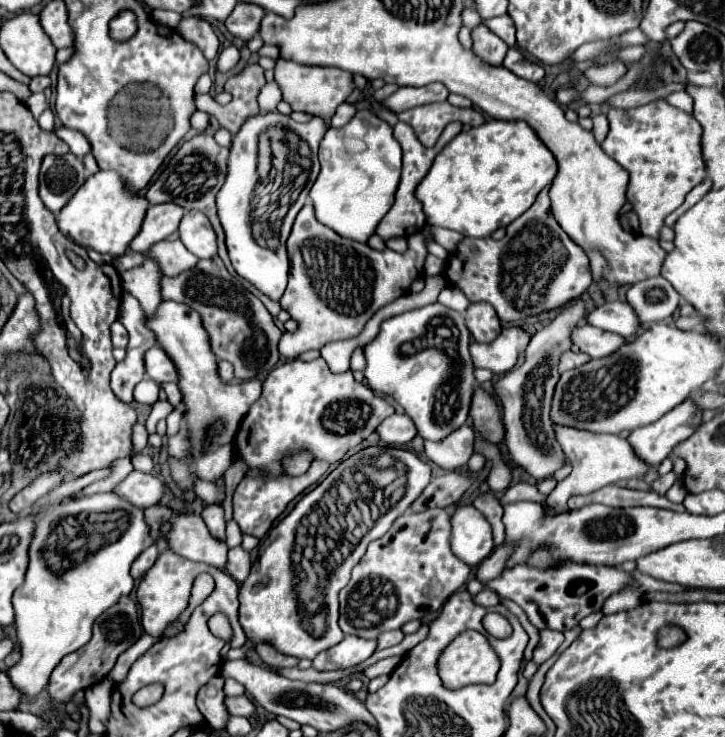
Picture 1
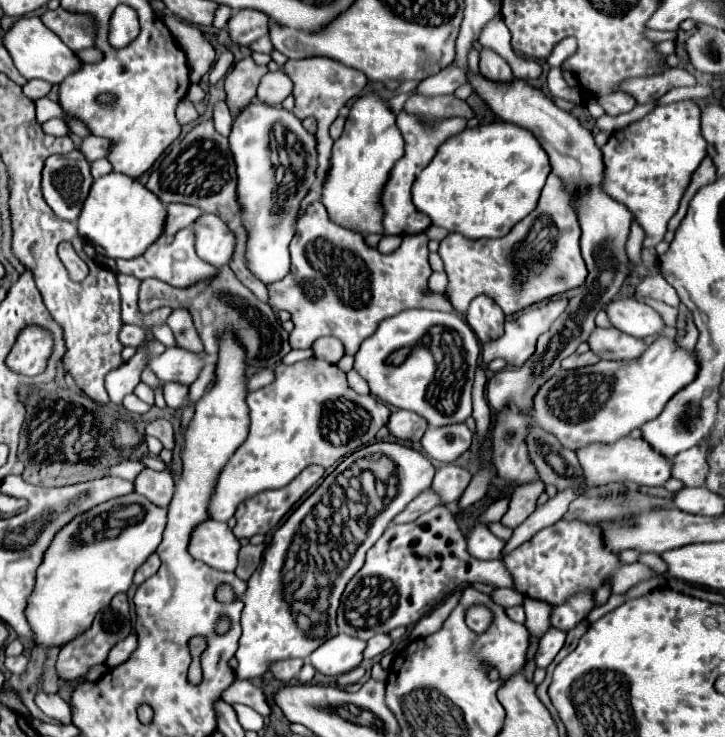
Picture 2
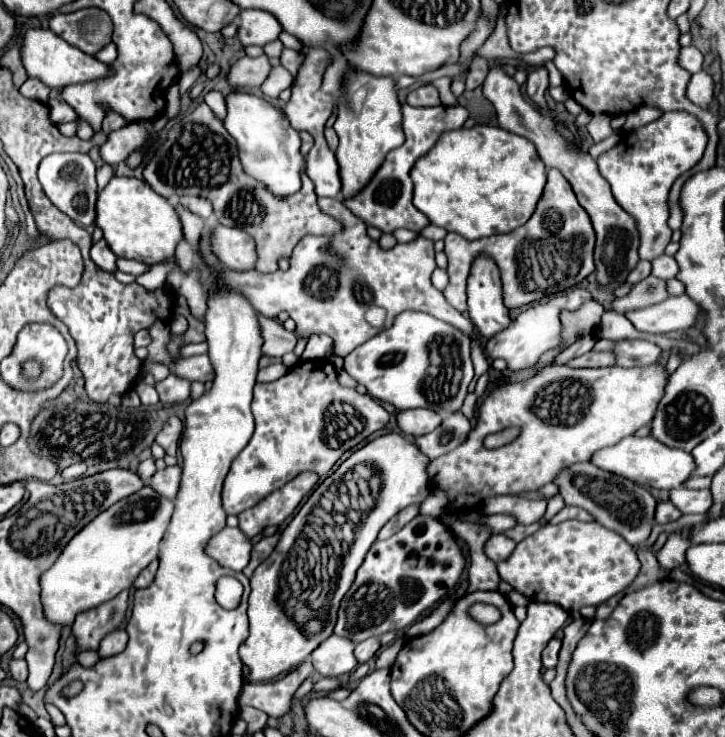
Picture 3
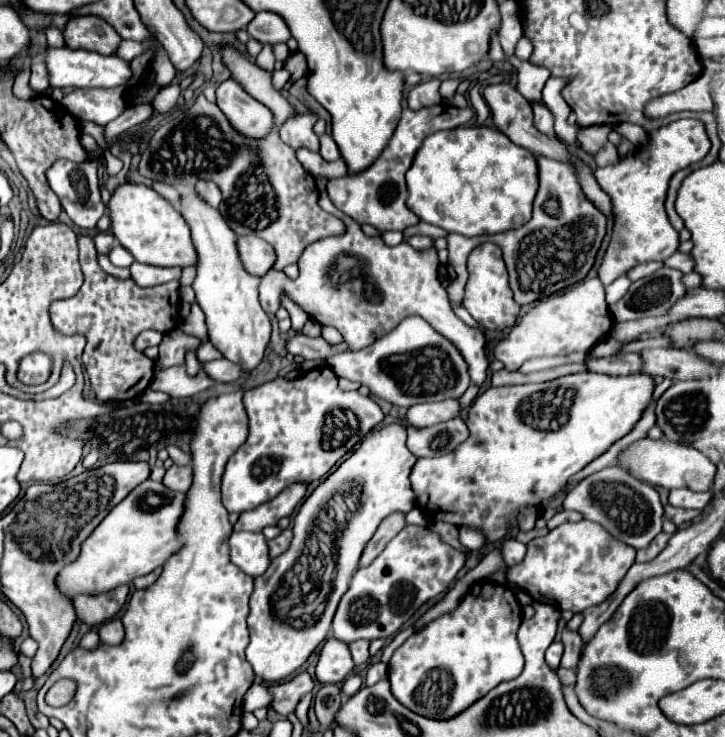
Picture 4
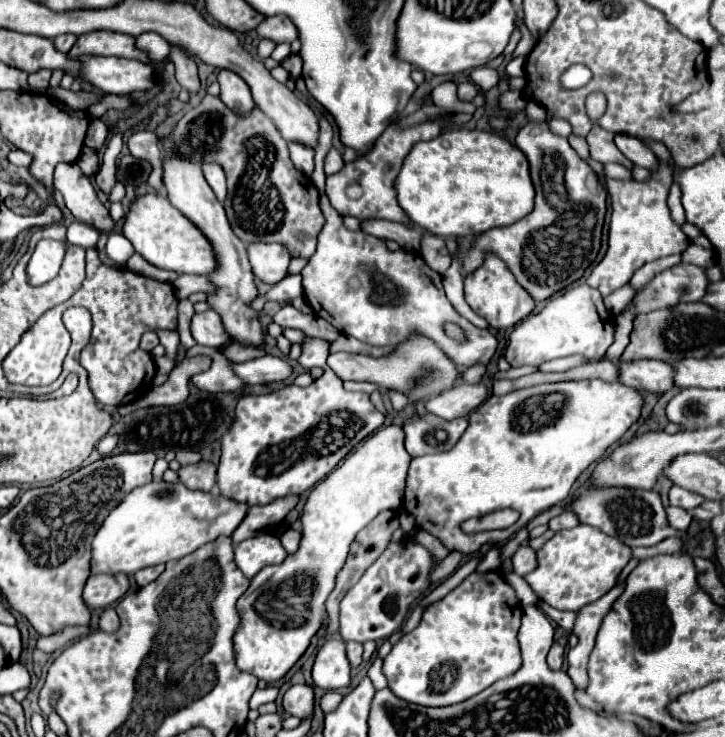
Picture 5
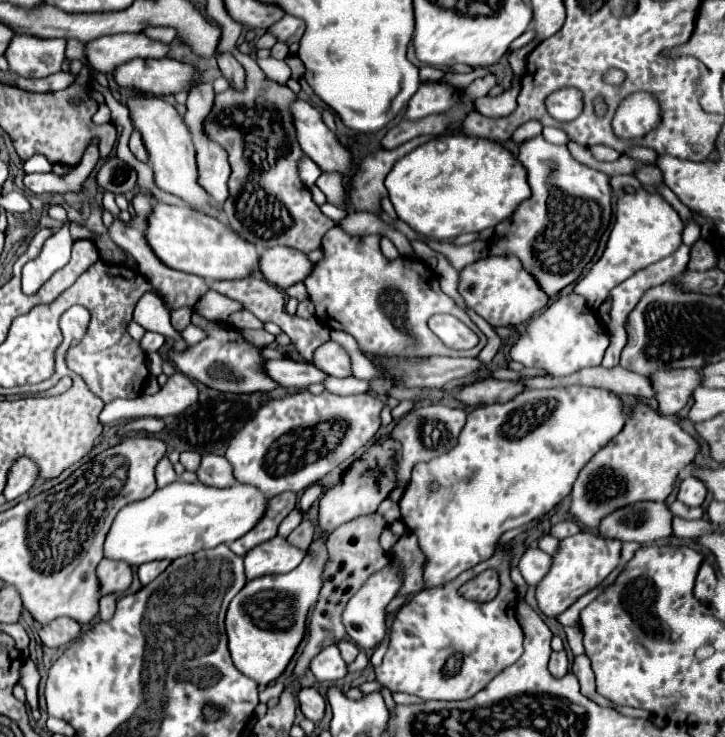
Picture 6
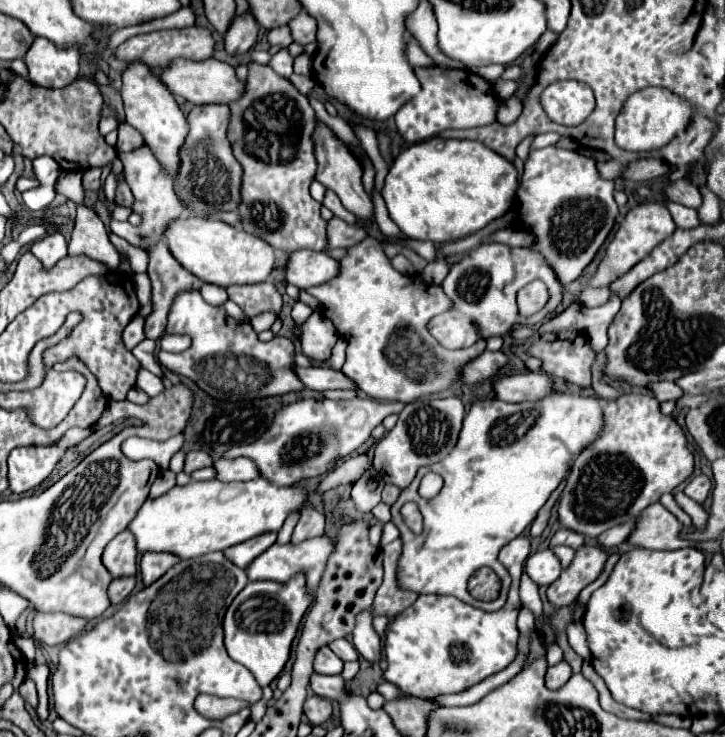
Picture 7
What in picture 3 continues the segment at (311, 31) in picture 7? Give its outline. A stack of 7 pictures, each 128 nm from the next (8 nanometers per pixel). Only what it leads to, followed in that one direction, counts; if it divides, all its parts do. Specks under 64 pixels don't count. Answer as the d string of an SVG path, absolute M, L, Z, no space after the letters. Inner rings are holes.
M240 10L238 14L238 40L242 46L264 46L280 36L278 20L264 10Z

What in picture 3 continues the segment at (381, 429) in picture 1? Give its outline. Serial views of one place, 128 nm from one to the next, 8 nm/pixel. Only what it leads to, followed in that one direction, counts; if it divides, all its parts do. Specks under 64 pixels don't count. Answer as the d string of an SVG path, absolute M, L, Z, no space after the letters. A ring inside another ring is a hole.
M414 408L414 410L400 410L396 414L396 422L398 422L398 428L412 436L412 438L418 438L418 436L424 436L428 432L432 432L440 422L440 414L432 412L432 410L422 410L422 408Z

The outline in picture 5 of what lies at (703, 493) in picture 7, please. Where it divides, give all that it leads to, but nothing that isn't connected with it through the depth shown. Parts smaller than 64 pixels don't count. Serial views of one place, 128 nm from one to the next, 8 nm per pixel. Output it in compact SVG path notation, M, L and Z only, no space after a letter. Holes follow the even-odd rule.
M676 486L670 488L670 506L690 510L690 508L700 506L702 502L704 502L704 496L700 496L700 494L694 494L694 492L688 492L684 488L676 488Z

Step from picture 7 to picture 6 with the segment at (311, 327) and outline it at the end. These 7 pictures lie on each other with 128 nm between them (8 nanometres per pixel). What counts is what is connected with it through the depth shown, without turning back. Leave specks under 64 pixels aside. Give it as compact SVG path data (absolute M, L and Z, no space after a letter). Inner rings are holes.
M330 340L330 344L324 344L316 350L316 356L314 356L314 364L330 374L330 376L336 376L336 378L346 378L346 376L352 376L352 360L350 360L350 354L336 342Z

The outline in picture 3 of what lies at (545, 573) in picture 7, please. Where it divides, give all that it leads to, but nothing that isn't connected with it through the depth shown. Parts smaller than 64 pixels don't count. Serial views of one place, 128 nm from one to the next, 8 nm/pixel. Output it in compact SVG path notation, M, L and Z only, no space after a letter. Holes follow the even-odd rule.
M492 534L488 538L488 542L484 544L484 554L492 560L492 562L500 562L500 560L506 560L512 550L516 548L516 542L506 538L504 534Z

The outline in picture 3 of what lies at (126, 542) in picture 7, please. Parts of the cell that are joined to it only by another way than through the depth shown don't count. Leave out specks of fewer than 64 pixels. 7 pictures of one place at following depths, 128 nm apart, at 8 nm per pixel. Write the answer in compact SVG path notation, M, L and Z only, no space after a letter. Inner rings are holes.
M128 590L100 604L92 612L76 616L76 622L72 624L74 656L78 656L84 650L98 650L102 638L106 638L110 632L118 630L124 624L126 608L128 608Z

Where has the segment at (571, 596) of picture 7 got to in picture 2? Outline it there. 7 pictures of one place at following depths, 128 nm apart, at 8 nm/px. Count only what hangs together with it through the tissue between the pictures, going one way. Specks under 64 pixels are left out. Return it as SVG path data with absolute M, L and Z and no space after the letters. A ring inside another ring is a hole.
M560 520L554 526L544 528L538 532L532 542L522 544L520 548L512 550L504 558L506 568L514 576L518 592L528 598L544 600L548 604L562 604L568 596L576 594L582 588L598 590L606 578L612 580L612 592L626 594L638 582L650 580L656 572L648 566L634 562L634 564L620 564L614 552L608 552L600 540L600 528L588 526L584 522L566 522Z

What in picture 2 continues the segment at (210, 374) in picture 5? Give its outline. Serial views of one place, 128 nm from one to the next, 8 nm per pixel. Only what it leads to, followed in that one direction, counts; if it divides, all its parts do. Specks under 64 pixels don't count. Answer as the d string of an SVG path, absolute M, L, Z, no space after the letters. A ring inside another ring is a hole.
M168 382L164 384L164 400L170 408L180 408L182 402L188 396L188 386L184 384L176 384L176 382Z

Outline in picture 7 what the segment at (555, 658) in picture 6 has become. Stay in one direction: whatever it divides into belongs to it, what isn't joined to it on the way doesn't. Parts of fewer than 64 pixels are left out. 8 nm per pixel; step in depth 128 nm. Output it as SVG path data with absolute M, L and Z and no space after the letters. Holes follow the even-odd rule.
M558 662L556 666L550 666L548 672L546 672L546 684L550 690L558 690L560 686L564 686L572 676L572 670L570 670L570 664L568 662Z

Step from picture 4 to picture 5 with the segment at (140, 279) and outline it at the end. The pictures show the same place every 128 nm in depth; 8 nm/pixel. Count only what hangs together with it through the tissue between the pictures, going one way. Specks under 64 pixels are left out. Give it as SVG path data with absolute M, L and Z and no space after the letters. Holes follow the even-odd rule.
M134 254L128 264L126 264L128 270L140 274L140 276L148 276L148 278L154 278L154 280L164 280L164 282L174 282L178 278L176 272L168 272L162 268L156 268L152 264L148 264L140 254Z

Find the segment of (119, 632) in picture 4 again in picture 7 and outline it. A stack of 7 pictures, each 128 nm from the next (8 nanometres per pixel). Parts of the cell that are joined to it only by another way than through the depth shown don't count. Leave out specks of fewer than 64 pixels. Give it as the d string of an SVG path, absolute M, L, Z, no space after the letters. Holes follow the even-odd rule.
M124 578L124 580L112 580L110 588L108 588L108 598L112 606L118 606L124 602L124 598L132 592L136 580L134 578Z

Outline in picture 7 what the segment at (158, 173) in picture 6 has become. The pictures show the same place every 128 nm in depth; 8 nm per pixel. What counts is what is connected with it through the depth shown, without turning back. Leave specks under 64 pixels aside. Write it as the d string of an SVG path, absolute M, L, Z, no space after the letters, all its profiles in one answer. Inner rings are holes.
M128 64L126 72L122 74L122 98L124 98L124 110L126 110L126 122L134 126L142 138L144 144L152 150L160 166L168 172L168 176L176 182L178 170L180 170L180 148L188 136L188 122L178 108L174 96L164 90L160 80L152 76L152 68L146 64Z

